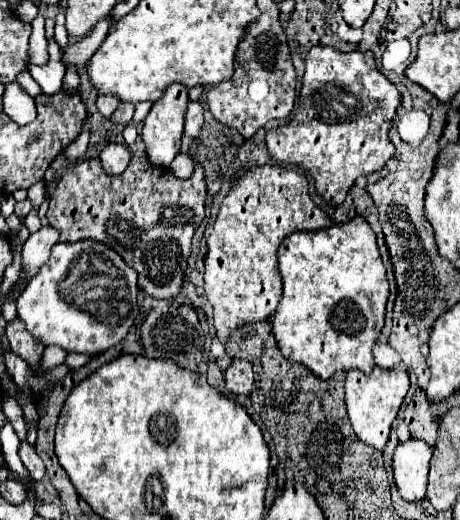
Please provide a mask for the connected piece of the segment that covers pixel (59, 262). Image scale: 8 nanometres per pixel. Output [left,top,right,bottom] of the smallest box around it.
[17,241,137,355]

